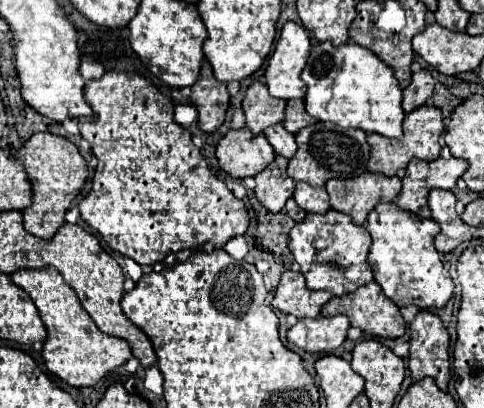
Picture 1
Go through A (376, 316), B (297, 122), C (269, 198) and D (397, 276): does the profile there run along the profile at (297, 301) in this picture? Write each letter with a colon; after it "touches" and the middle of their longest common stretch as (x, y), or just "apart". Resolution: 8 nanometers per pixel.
A: touches (323, 305)
B: apart
C: apart
D: apart

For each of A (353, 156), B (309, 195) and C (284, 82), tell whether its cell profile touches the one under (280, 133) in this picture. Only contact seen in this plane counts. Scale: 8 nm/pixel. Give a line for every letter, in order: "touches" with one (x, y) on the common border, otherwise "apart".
A: touches (296, 148)
B: apart
C: apart

